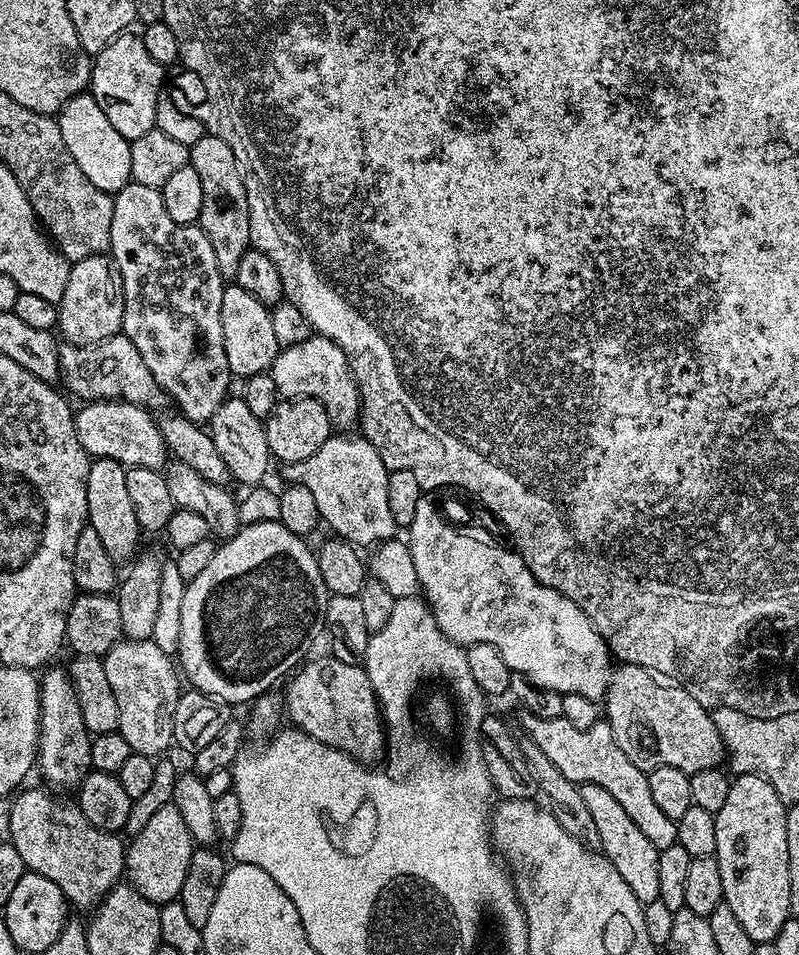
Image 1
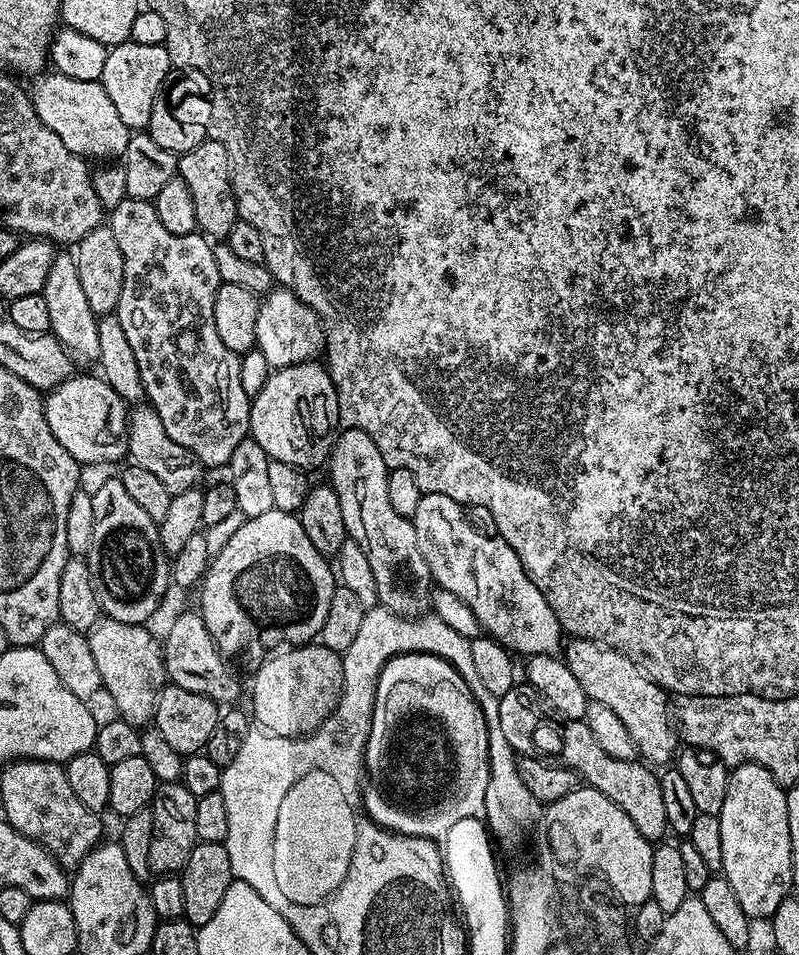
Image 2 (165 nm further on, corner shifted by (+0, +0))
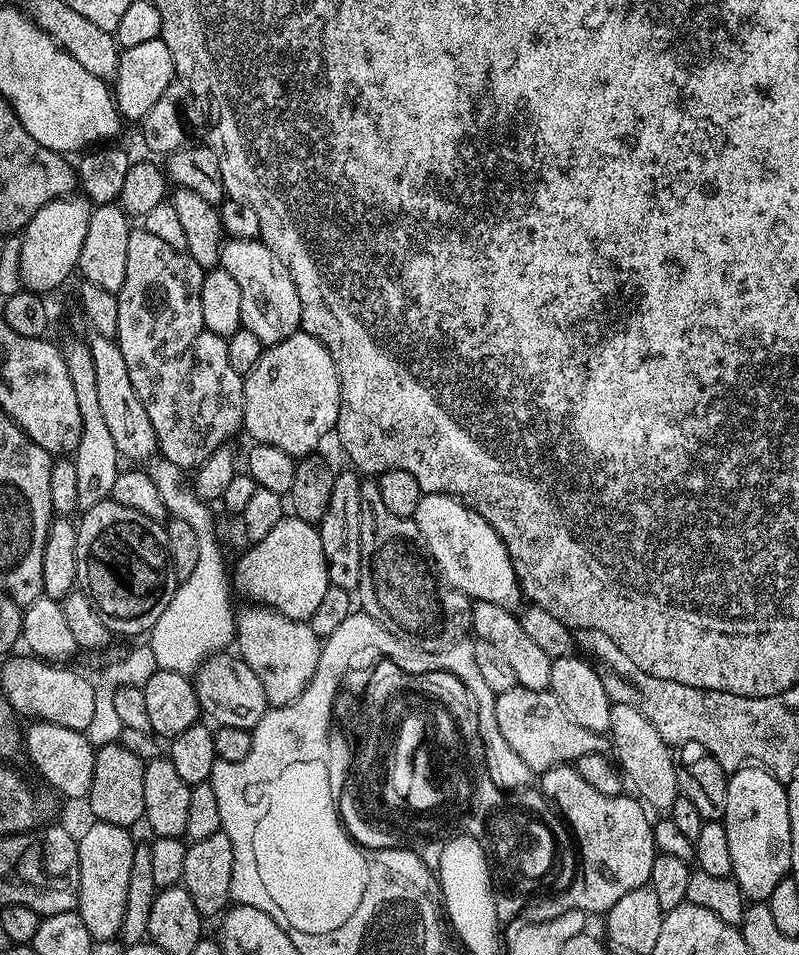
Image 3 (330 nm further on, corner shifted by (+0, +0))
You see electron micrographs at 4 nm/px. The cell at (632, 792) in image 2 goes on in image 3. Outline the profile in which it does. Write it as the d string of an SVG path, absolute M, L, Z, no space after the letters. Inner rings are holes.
M519 686L497 692L494 702L494 715L498 718L498 730L502 730L502 738L530 766L533 770L554 768L557 764L572 764L582 754L607 753L610 748L610 740L603 732L586 730L586 726L578 726L566 710L556 703L552 691L539 692L538 690L526 690ZM532 704L549 704L552 707L552 716L540 716L532 720Z

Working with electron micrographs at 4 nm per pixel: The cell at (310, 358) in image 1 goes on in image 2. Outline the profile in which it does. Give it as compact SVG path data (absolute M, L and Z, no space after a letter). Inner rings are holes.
M273 287L272 291L260 300L258 310L258 330L256 347L266 354L266 362L272 369L285 368L291 364L306 364L317 359L325 351L326 337L322 321L316 311L306 306L301 297L291 288Z

